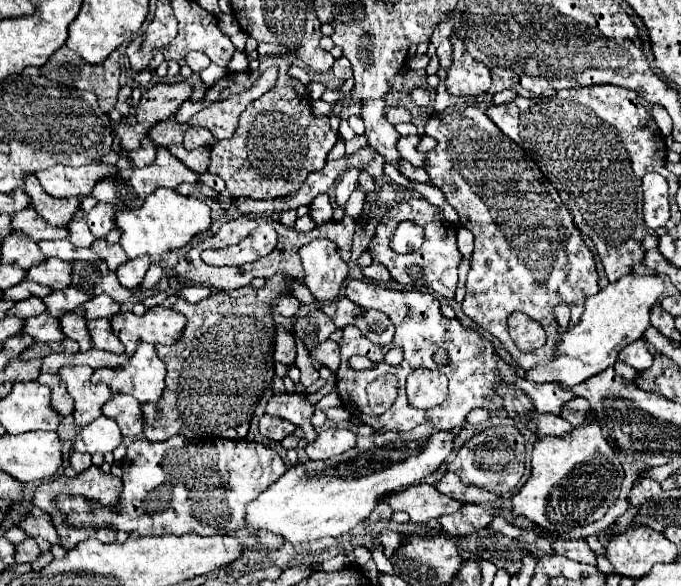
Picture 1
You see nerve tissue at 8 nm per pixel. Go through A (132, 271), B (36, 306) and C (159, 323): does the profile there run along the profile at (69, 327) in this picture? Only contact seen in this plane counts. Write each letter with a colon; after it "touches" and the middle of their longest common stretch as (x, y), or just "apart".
A: apart
B: apart
C: apart

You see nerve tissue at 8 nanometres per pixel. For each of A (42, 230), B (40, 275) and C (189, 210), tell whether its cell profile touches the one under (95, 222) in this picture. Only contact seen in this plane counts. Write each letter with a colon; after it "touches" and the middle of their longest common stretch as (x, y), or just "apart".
A: apart
B: apart
C: touches (116, 216)

